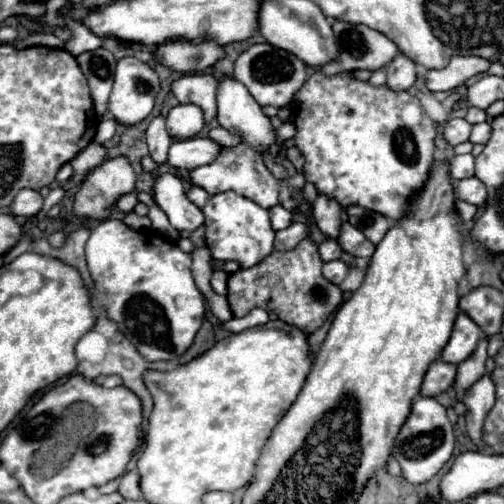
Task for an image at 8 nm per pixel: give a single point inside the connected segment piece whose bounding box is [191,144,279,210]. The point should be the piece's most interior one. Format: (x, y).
(240, 169)

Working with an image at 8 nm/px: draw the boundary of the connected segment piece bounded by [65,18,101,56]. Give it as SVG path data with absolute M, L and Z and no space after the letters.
M67 18L65 24L71 28L71 40L65 44L65 48L73 54L73 56L79 56L81 52L89 52L89 50L95 50L101 46L101 40L97 34L93 34L87 26Z

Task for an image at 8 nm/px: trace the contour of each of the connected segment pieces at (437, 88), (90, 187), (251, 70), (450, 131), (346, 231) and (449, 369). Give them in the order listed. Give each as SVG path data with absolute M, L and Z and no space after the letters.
M455 56L443 70L427 70L425 86L431 92L449 92L463 86L469 78L487 72L489 66L491 62L479 56Z
M109 158L83 180L73 214L85 220L107 220L117 200L135 190L135 180L135 172L125 158Z
M259 44L247 48L237 60L235 60L235 72L233 78L241 82L249 94L261 104L261 106L285 106L289 104L295 94L301 90L301 86L307 82L307 68L303 60L293 56L291 52L285 52L281 48L275 48L271 44Z
M451 118L445 122L445 130L443 130L443 136L447 140L447 144L451 146L457 146L465 140L469 140L469 134L471 134L471 124L465 120L465 118Z
M349 222L341 224L341 232L337 238L339 246L343 248L343 252L357 256L357 258L371 258L375 252L375 244L369 242L361 230L353 228Z
M441 360L433 362L423 378L421 386L421 396L437 396L449 388L455 386L455 376L457 376L457 366L455 364L445 364Z

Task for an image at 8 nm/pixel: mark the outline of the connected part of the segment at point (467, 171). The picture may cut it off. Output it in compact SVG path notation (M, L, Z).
M463 154L463 156L455 156L451 160L451 176L461 180L461 178L471 178L475 174L475 158L471 154Z

